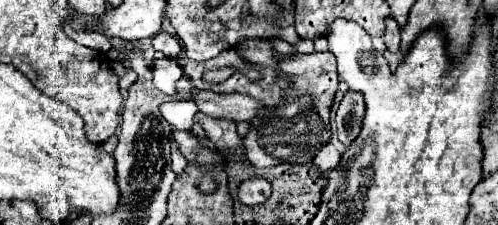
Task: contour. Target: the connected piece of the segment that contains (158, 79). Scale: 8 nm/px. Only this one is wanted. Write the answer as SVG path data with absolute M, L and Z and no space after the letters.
M156 59L150 69L152 69L152 73L154 73L154 85L156 85L162 93L174 97L174 93L176 93L176 83L178 83L180 77L184 75L184 73L182 73L182 67L176 63L176 59Z

